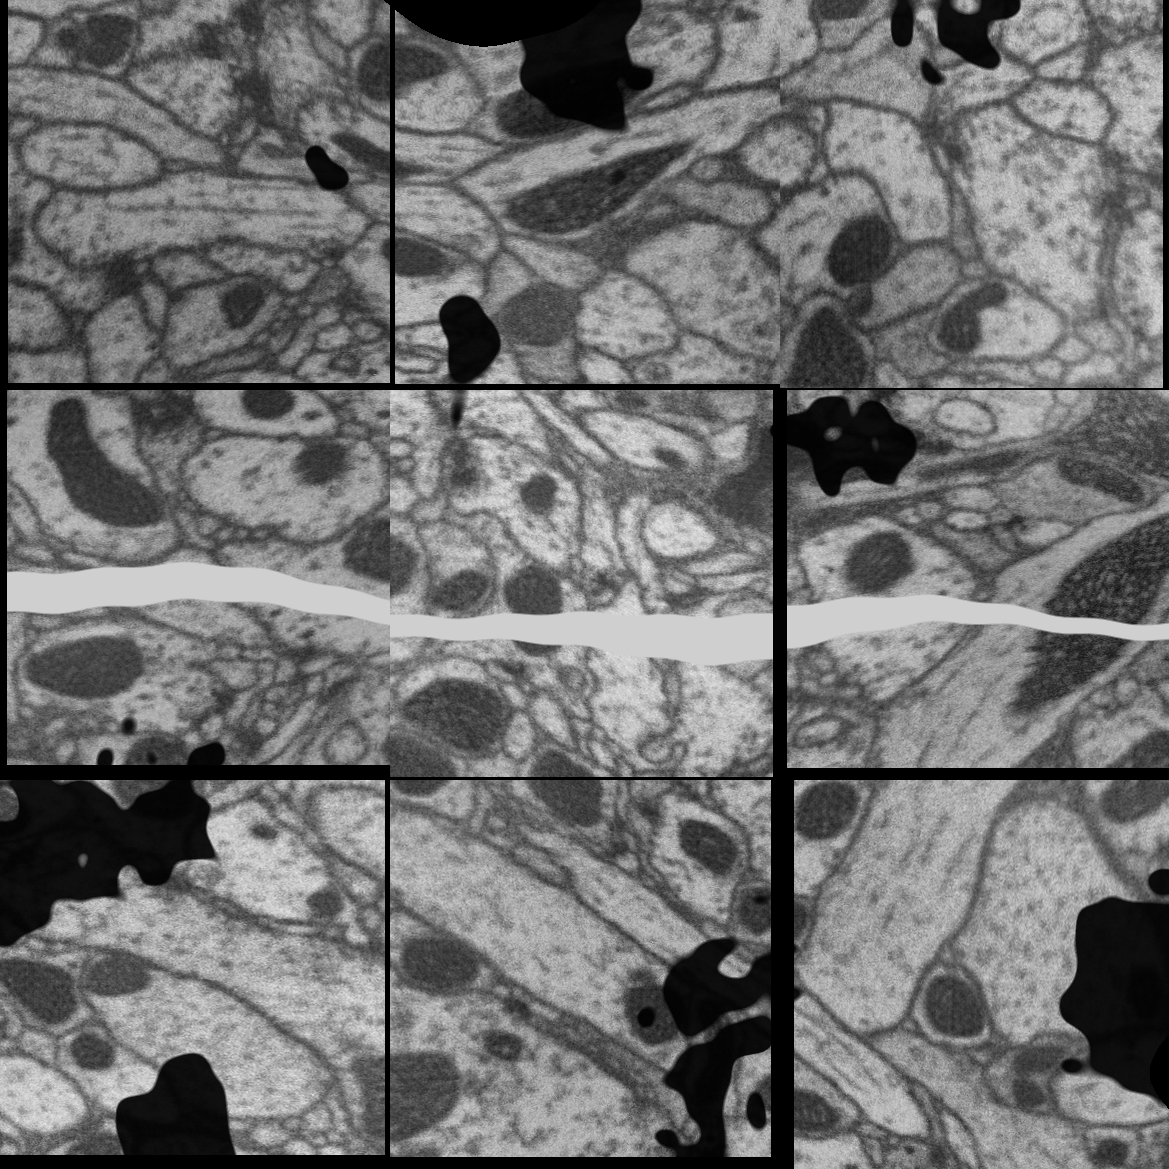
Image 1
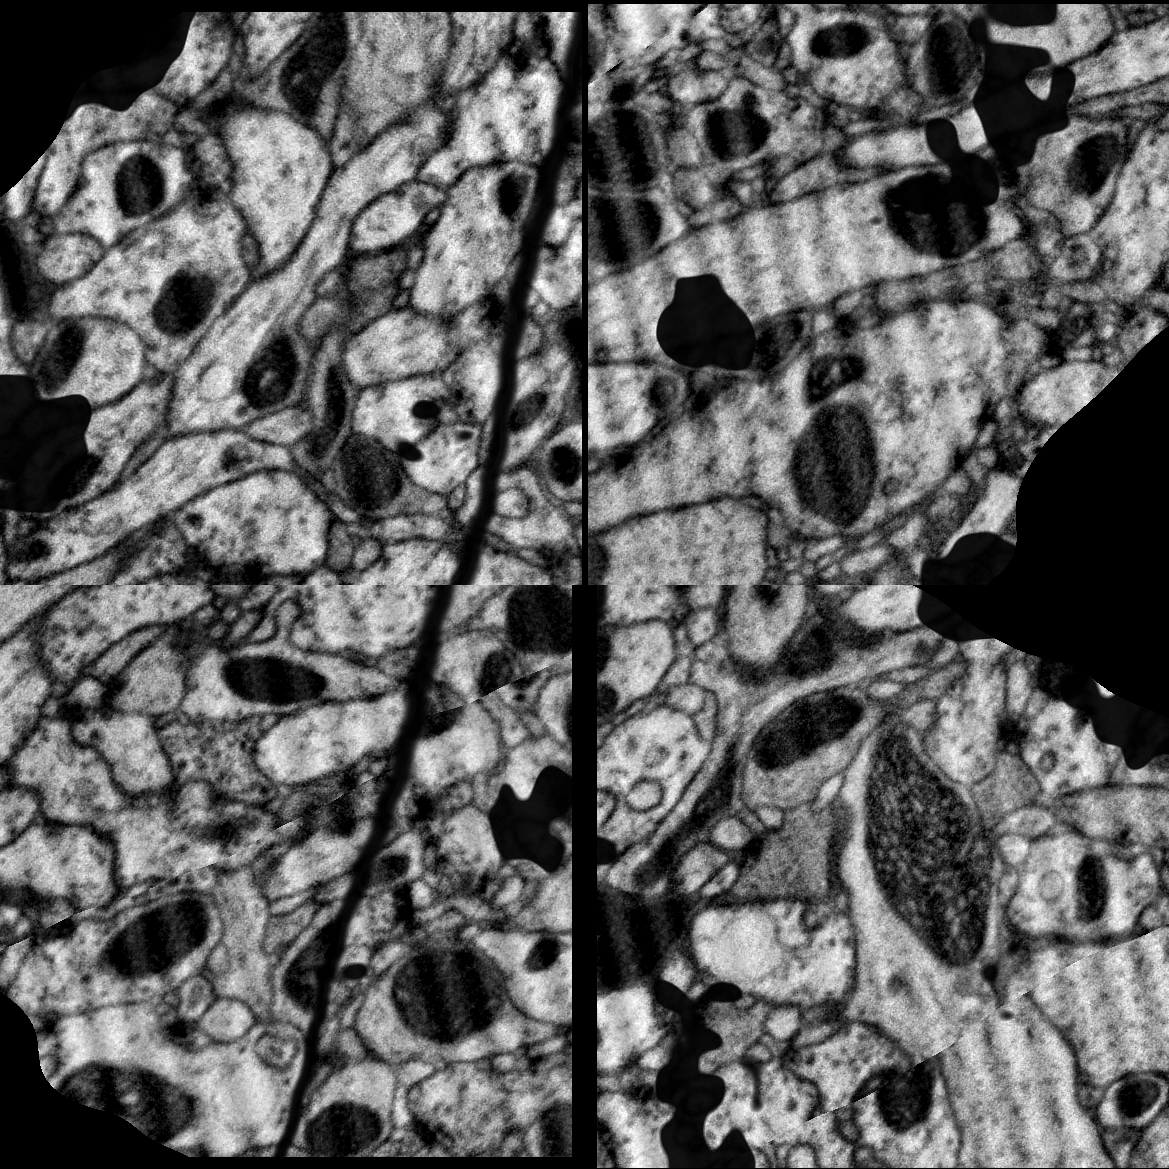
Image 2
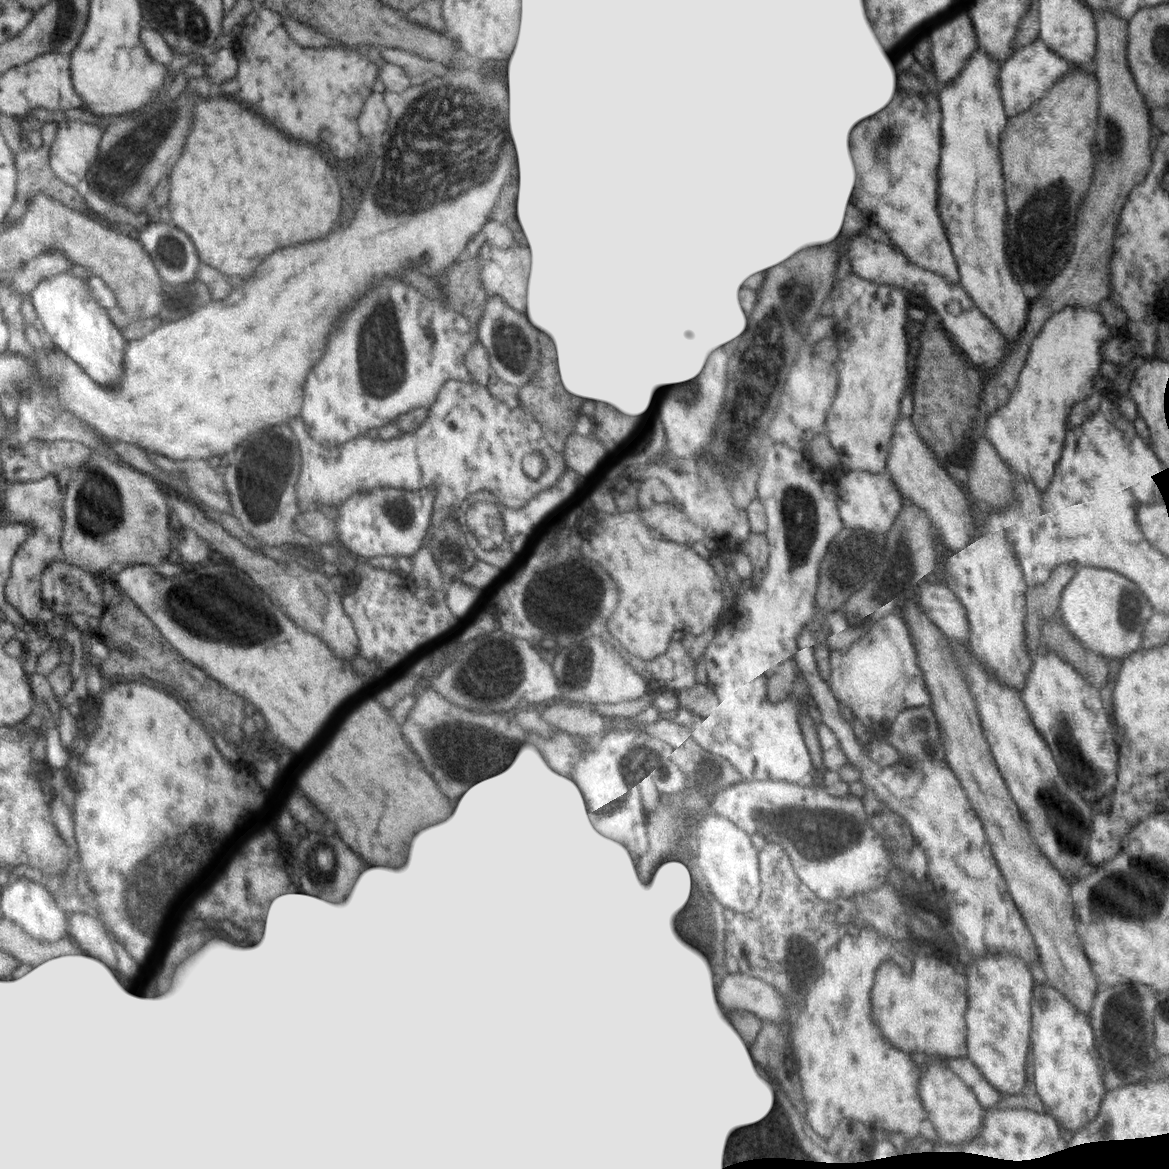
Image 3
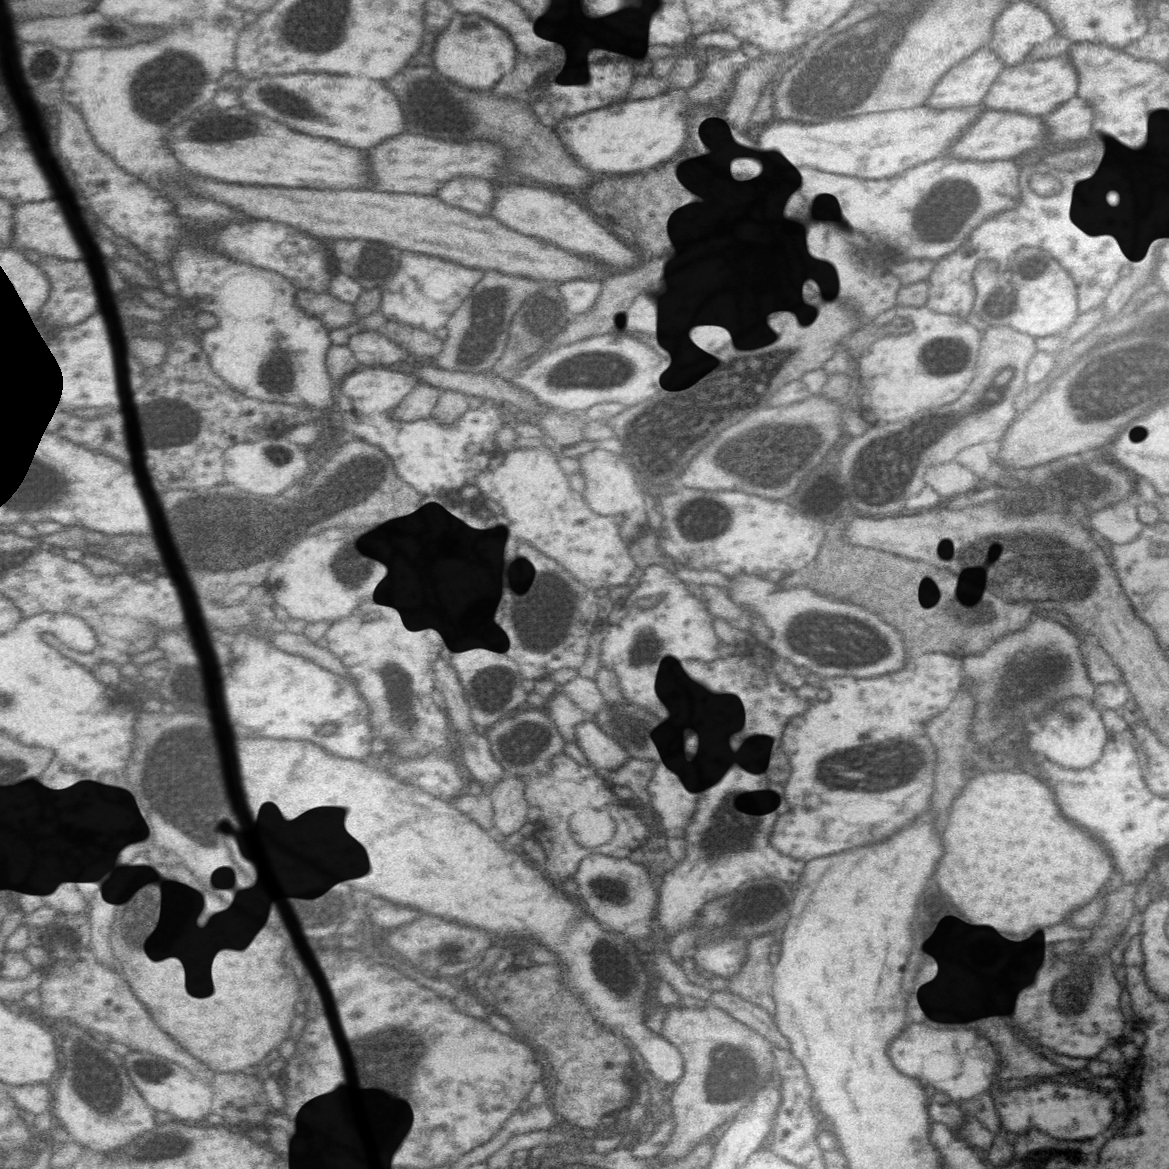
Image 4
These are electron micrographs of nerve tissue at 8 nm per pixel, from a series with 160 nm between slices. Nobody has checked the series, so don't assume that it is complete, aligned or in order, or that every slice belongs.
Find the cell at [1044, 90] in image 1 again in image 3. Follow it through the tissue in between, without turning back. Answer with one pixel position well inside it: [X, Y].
[951, 32]

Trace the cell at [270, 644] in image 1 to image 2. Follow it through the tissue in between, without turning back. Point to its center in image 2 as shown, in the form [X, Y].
[322, 857]

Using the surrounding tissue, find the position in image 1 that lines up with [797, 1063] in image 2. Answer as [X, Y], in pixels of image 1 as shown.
[808, 714]

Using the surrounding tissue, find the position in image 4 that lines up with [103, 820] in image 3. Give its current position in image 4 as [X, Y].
[437, 1141]

